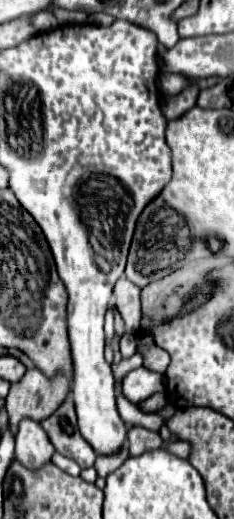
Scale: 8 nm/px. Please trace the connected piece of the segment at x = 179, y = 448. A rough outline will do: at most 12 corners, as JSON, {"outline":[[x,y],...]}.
{"outline":[[176,440],[166,450],[180,458],[188,458],[190,444]]}

